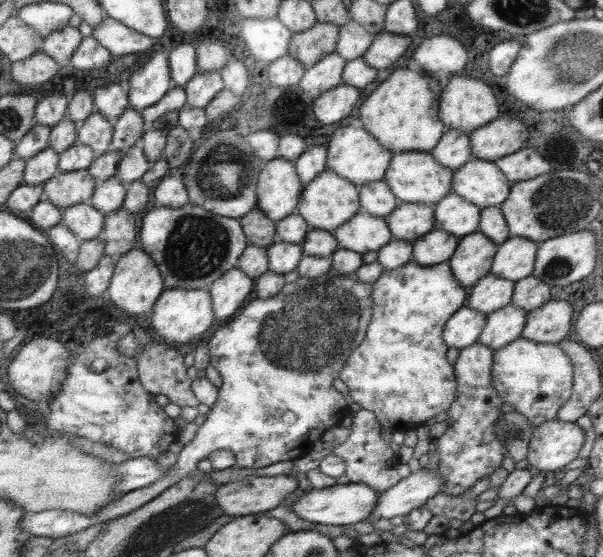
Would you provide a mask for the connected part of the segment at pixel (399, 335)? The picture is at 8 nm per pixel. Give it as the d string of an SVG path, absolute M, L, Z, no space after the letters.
M414 260L383 271L372 283L373 319L365 340L346 358L340 374L348 386L352 402L376 414L383 427L393 432L409 431L424 424L440 412L448 412L458 394L454 365L448 360L448 346L442 338L445 324L467 300L465 287L454 277L448 262L423 266Z

